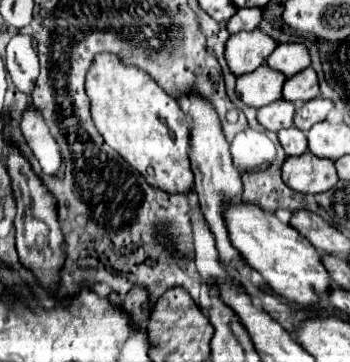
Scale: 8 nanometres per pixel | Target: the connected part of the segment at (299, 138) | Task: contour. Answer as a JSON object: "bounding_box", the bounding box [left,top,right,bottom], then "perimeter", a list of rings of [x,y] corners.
{"bounding_box":[278,128,308,156],"perimeter":[[[298,128],[280,130],[278,138],[280,138],[280,144],[282,144],[282,148],[286,150],[288,156],[300,156],[300,154],[304,154],[308,150],[306,136]]]}

